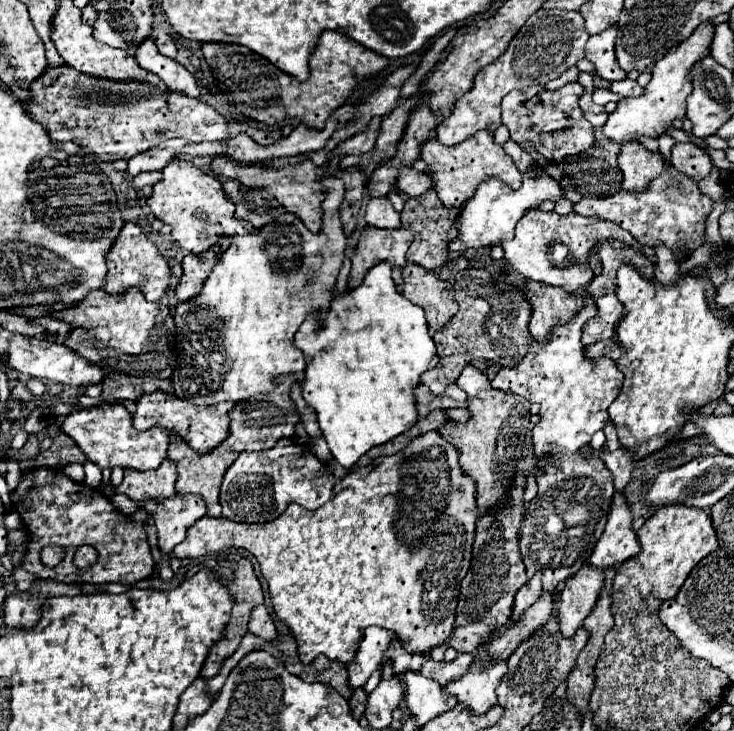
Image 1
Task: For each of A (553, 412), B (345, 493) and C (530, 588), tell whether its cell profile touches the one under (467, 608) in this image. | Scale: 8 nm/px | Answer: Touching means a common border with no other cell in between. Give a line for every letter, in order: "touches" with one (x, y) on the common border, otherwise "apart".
A: touches (518, 543)
B: touches (464, 577)
C: touches (514, 600)

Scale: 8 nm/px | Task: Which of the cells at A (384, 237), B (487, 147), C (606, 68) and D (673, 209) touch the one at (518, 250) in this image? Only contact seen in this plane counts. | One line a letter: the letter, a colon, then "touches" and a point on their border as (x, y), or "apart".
A: apart
B: apart
C: apart
D: touches (611, 222)

